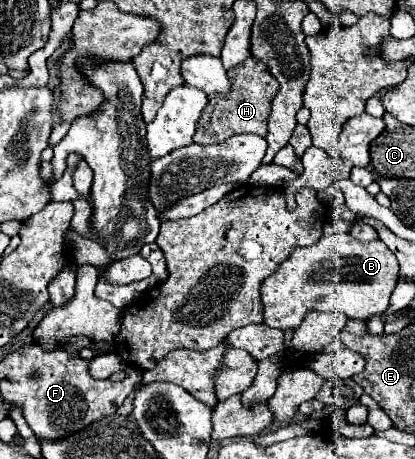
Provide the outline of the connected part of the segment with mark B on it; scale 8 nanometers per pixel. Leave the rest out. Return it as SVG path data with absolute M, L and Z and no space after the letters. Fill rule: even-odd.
M341 218L332 219L323 225L323 236L319 242L305 246L305 248L295 248L291 256L277 266L277 270L263 280L261 284L261 302L263 302L263 314L265 314L265 324L271 328L279 330L295 330L303 318L313 312L313 310L337 310L343 312L347 318L359 318L359 320L369 320L373 316L383 314L389 308L389 298L395 290L397 284L397 272L399 264L395 254L381 242L359 242L349 234L353 221Z

